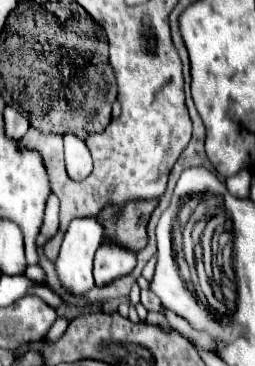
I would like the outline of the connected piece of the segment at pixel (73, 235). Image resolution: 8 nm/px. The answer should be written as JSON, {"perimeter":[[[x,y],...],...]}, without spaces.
{"perimeter":[[[80,217],[74,219],[62,241],[60,255],[56,259],[56,269],[60,281],[74,293],[84,293],[86,285],[94,287],[92,261],[96,249],[104,241],[104,225],[98,217]]]}

